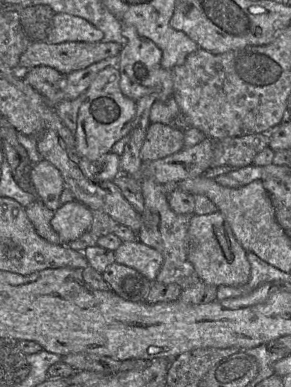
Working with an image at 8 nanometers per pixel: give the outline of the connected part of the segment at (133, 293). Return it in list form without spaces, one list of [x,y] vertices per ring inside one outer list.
[[[116,262],[102,273],[102,277],[112,292],[130,302],[144,302],[153,284],[133,268]]]

